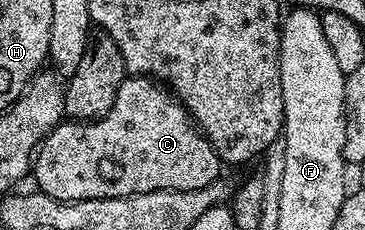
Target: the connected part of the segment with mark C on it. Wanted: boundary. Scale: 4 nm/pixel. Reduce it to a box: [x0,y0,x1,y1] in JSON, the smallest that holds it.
[31,74,223,200]

